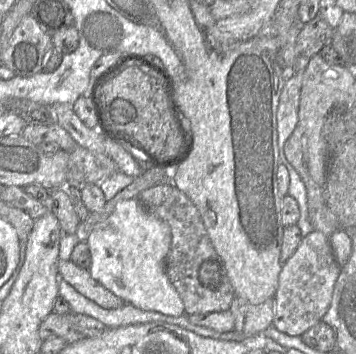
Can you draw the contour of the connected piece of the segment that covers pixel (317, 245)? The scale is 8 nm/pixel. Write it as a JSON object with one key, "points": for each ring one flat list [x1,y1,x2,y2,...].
{"points":[[313,230,302,238,294,254,281,267,274,295,272,326,290,336,300,337,320,322,330,306,340,268,332,253,329,237]]}

